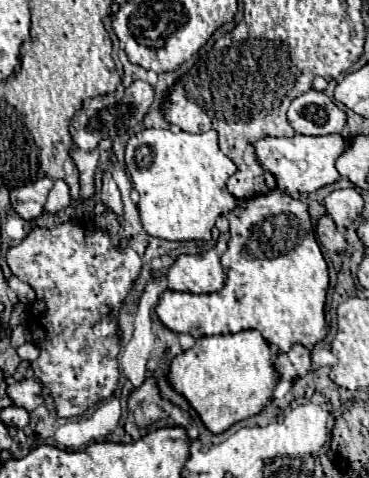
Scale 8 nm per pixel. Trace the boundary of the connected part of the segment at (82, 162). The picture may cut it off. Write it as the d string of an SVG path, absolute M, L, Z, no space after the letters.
M79 147L71 149L71 159L75 161L77 169L79 169L79 185L81 185L81 201L89 199L95 193L95 185L93 185L93 177L99 165L99 151L81 151Z

